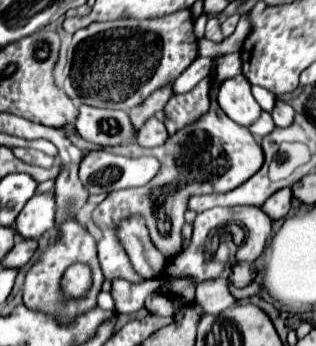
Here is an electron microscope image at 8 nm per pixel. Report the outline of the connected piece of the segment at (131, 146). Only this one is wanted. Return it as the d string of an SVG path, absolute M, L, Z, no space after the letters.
M210 100L210 108L206 114L202 114L196 122L184 126L176 134L172 134L162 146L156 146L156 148L142 148L136 142L128 142L120 146L98 146L98 144L86 142L76 130L62 128L62 132L82 152L106 150L120 156L132 156L132 158L154 156L160 160L160 172L154 176L154 180L150 180L146 186L140 186L140 188L128 188L122 192L108 194L92 212L94 224L102 230L102 240L98 242L98 260L102 264L102 272L106 280L122 278L134 284L142 282L142 278L130 264L128 254L116 234L116 226L124 218L142 216L146 220L154 246L166 258L174 258L182 252L182 226L184 226L184 212L186 212L188 198L194 194L226 194L238 188L250 176L254 176L264 162L262 148L256 142L256 138L250 134L250 130L228 120L228 116L220 110L216 100Z

